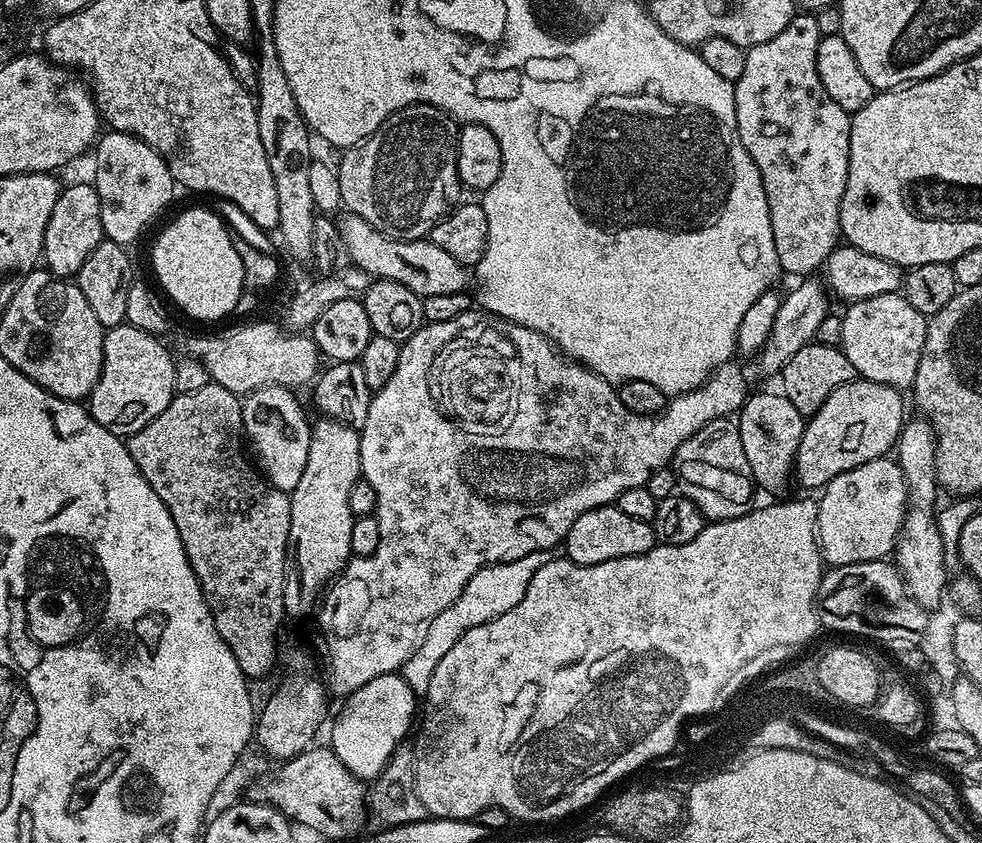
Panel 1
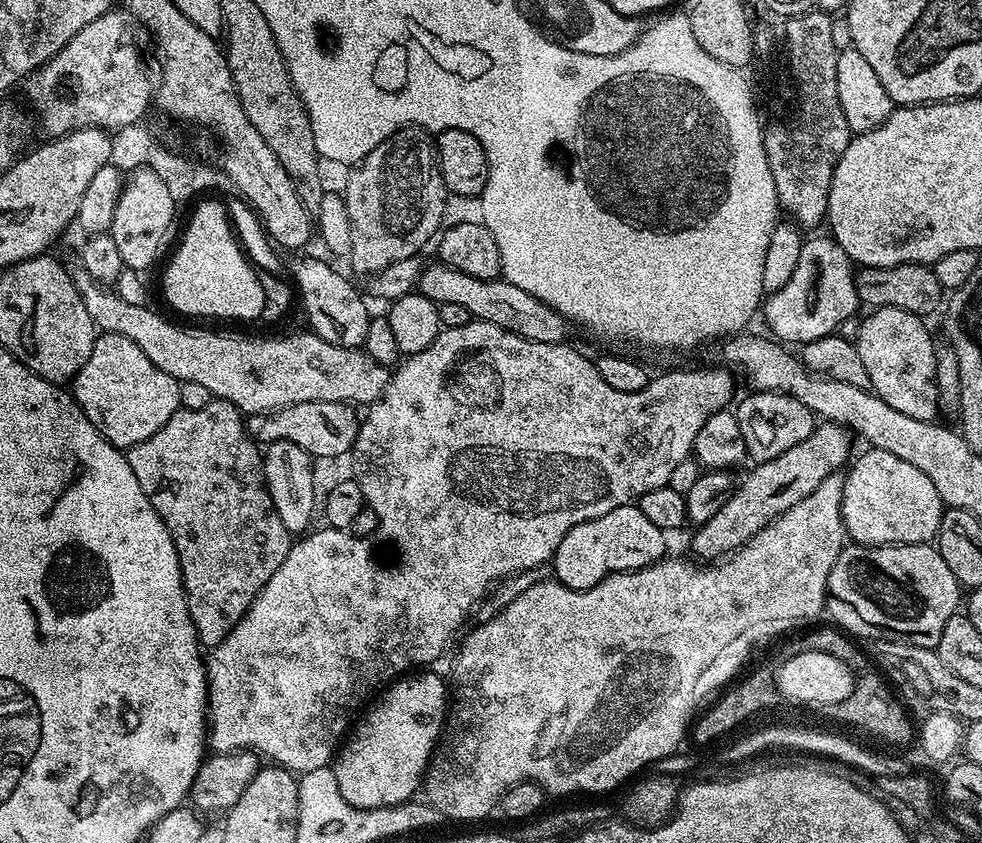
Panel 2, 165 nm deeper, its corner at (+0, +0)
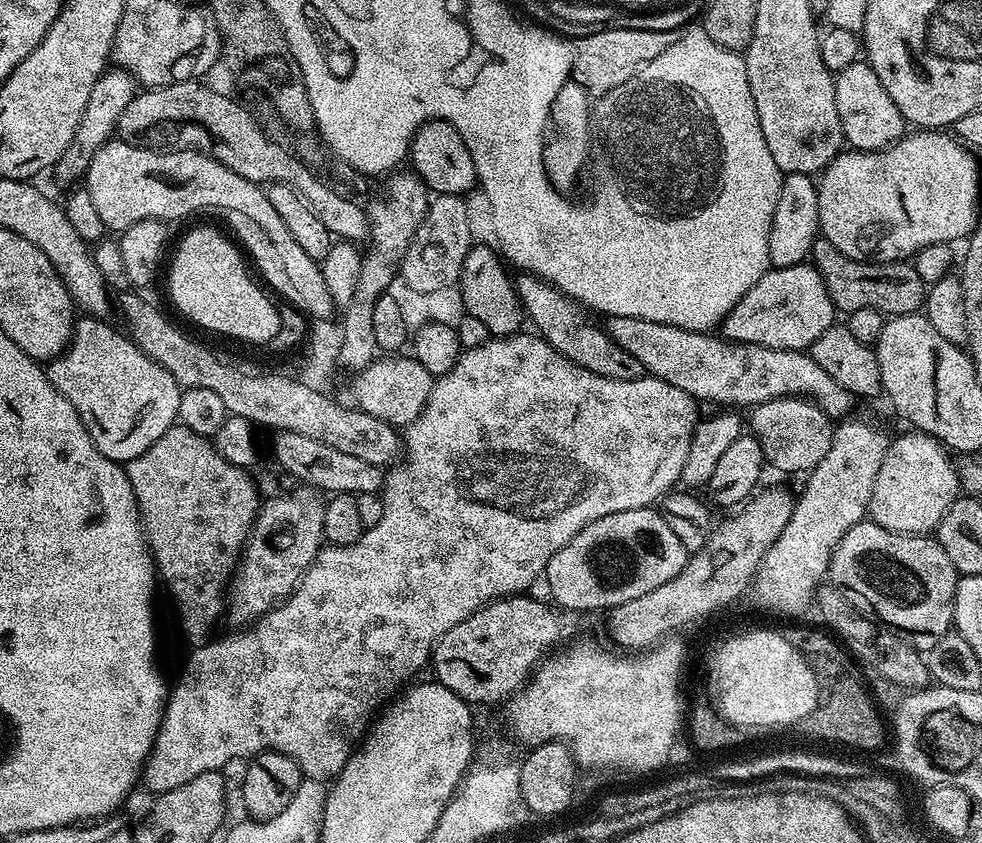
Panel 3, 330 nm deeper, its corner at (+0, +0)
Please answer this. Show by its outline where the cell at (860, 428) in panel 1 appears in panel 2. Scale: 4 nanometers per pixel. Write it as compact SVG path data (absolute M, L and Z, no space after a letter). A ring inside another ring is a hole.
M820 422L813 427L810 438L798 442L798 446L790 446L786 454L778 454L778 458L773 460L759 461L756 469L741 484L739 481L735 485L726 506L722 506L710 522L699 525L693 531L696 532L692 536L692 548L697 552L695 555L704 562L719 561L750 542L754 534L786 514L790 506L798 506L802 498L810 498L810 494L818 490L818 485L827 476L837 475L849 463L853 455L851 439L853 437L845 425Z

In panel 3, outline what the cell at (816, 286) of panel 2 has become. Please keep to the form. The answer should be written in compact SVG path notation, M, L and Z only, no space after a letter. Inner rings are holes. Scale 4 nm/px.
M805 262L785 268L769 267L768 272L762 274L762 278L758 278L758 282L754 282L754 286L746 290L746 294L742 294L734 310L726 314L722 336L734 344L761 344L778 350L808 350L815 340L826 334L828 328L833 327L835 320L832 319L837 319L837 316L836 307L826 290L826 282L822 282L822 274L818 274L818 270L813 268L811 263Z

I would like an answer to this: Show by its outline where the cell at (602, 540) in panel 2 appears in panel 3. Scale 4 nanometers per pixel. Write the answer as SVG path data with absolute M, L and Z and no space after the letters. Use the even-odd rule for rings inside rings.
M655 507L622 510L618 514L606 514L606 518L598 518L598 522L590 522L590 526L586 526L571 542L562 546L562 550L550 558L546 581L552 591L551 599L569 612L585 614L596 612L599 608L611 610L634 598L642 598L642 594L650 594L650 590L658 590L658 586L666 586L670 578L684 569L689 555Z

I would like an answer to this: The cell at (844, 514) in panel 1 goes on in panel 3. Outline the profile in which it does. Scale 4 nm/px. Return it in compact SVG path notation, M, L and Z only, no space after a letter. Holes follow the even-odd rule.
M919 430L907 431L897 440L895 437L888 445L888 453L882 462L882 470L878 470L878 478L874 482L872 497L868 503L868 516L875 524L891 532L904 532L907 536L922 536L935 533L946 510L961 495L960 473L957 465L955 463L952 465L953 457L940 441Z

